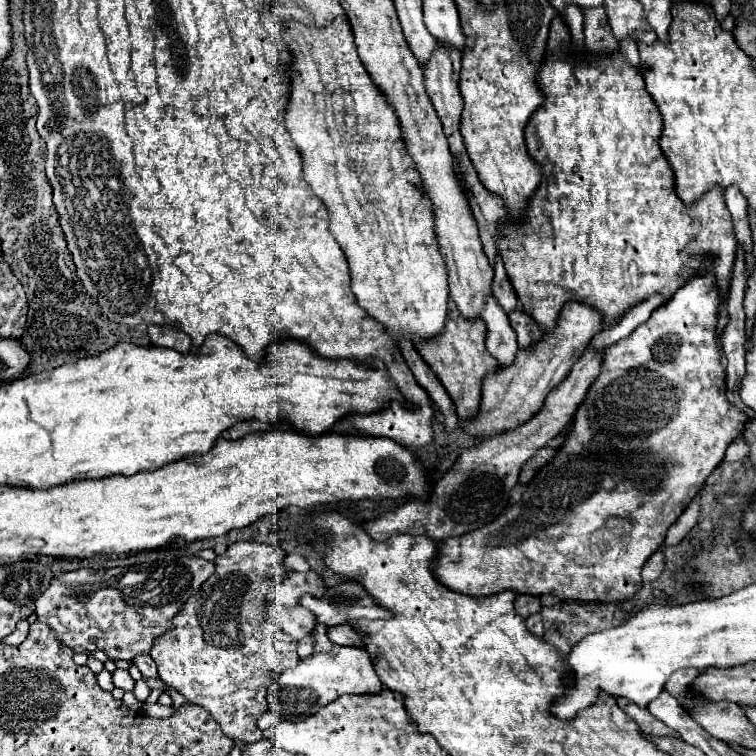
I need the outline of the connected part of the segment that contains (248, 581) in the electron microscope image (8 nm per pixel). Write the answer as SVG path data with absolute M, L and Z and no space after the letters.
M260 542L230 544L226 554L216 556L214 574L198 594L184 602L182 610L172 618L172 628L154 640L150 650L160 680L174 686L188 702L208 710L226 736L246 744L262 738L256 720L268 710L266 686L282 670L300 662L296 654L298 642L264 612L270 584L286 574L284 556L278 546Z

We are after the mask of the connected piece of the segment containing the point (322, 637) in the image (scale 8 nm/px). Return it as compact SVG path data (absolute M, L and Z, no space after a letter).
M318 624L314 630L314 639L315 639L315 644L317 653L324 653L324 652L329 652L333 645L332 642L327 637L327 627L324 626L324 624Z

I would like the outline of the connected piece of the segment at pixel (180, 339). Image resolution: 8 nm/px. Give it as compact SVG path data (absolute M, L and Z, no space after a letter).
M150 326L148 328L148 338L150 338L150 344L158 346L158 348L172 348L180 354L188 354L192 350L190 336L182 334L180 330L174 330L174 328Z

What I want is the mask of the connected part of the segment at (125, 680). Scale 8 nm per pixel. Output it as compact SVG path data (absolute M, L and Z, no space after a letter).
M116 670L112 674L112 680L114 680L114 686L122 690L134 690L134 684L136 684L136 680L128 674L128 670Z

